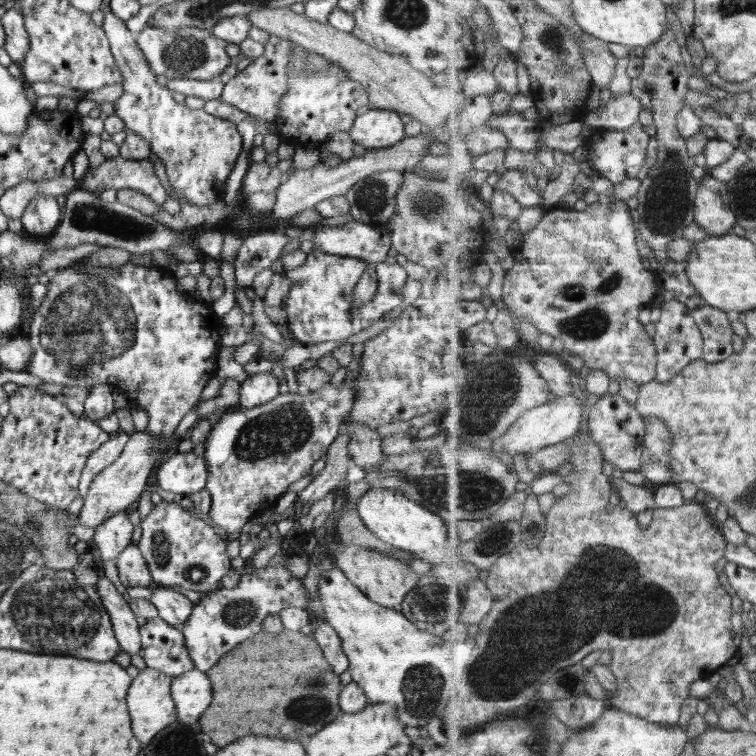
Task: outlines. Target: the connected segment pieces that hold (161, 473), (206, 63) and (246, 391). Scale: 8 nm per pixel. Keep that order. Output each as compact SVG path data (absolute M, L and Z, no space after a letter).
M193 451L177 452L159 466L156 478L164 491L191 496L207 486L208 467L205 458Z
M148 23L137 34L136 43L148 59L150 69L156 76L164 74L168 79L194 79L197 81L212 80L220 77L222 71L231 63L231 57L226 52L228 42L216 38L211 30L206 28L178 28L164 30Z
M273 373L254 374L241 382L238 407L251 409L274 400L279 394L279 380Z

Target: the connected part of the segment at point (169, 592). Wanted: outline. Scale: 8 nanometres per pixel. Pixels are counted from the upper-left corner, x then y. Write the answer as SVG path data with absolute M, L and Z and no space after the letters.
M155 585L150 602L158 609L158 616L164 622L181 629L192 614L193 603L172 587Z

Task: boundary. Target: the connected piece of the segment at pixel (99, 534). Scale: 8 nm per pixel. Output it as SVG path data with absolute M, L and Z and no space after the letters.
M129 510L106 518L100 526L94 528L92 543L97 547L97 557L104 562L116 560L118 554L130 544L133 530Z

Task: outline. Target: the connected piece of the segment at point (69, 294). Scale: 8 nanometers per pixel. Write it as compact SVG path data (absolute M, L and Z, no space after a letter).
M129 261L116 271L107 271L102 280L74 270L80 263L58 270L50 279L48 294L33 312L26 335L33 347L33 358L24 371L44 383L76 387L110 384L127 389L132 395L131 404L148 413L146 432L156 436L156 440L168 442L180 420L200 400L209 379L217 376L216 358L223 334L221 317L210 306L181 297L176 279L164 269L148 269Z

